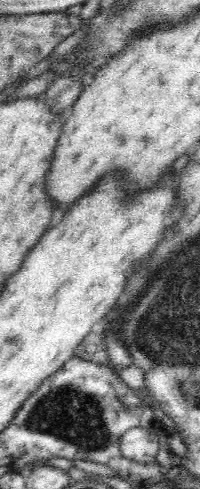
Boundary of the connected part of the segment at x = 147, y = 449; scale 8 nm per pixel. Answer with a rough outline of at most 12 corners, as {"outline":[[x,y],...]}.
{"outline":[[139,427],[119,439],[122,457],[156,461],[159,438]]}

